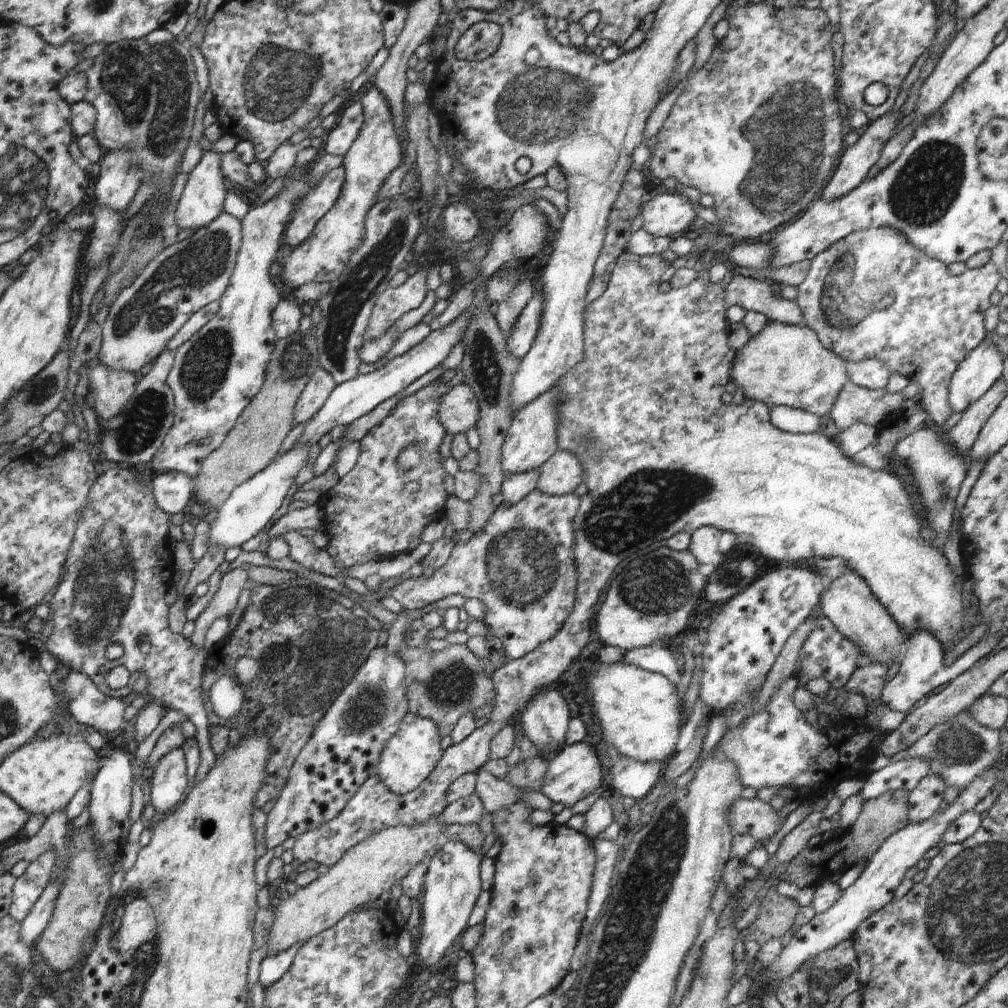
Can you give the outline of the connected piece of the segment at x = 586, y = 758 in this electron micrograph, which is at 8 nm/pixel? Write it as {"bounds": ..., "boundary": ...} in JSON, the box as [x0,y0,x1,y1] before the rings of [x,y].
{"bounds":[542,741,605,808],"boundary":[[[580,741],[579,743],[566,745],[556,755],[556,758],[553,758],[547,764],[542,794],[556,804],[560,802],[566,808],[570,808],[576,802],[588,798],[590,794],[600,791],[605,773],[592,743]]]}

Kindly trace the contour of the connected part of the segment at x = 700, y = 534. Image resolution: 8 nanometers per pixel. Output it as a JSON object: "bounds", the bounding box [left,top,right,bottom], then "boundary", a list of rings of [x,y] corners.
{"bounds":[688,527,724,567],"boundary":[[[700,527],[691,533],[688,550],[699,564],[713,564],[715,567],[722,562],[724,555],[718,549],[718,540],[722,531],[716,527]]]}

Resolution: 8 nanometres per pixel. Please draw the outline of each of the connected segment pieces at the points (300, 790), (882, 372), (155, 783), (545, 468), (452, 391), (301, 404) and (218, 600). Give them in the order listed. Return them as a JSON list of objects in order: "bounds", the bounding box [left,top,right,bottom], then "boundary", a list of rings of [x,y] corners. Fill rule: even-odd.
[{"bounds":[259,646,409,853],"boundary":[[[385,646],[376,647],[354,678],[342,689],[328,712],[318,721],[309,741],[298,753],[286,784],[279,792],[274,807],[267,814],[265,842],[259,845],[259,853],[280,846],[287,838],[296,838],[303,832],[320,828],[330,822],[346,806],[367,778],[377,774],[381,752],[391,736],[398,730],[404,715],[409,712],[406,696],[406,669],[398,653],[390,652]]]},{"bounds":[845,359,891,390],"boundary":[[[864,359],[858,362],[845,360],[845,367],[849,380],[868,390],[884,389],[891,376],[887,364],[876,359]]]},{"bounds":[147,748,190,816],"boundary":[[[183,748],[169,750],[160,758],[158,764],[147,776],[151,785],[151,790],[149,791],[151,803],[155,810],[163,812],[163,816],[165,816],[166,813],[173,811],[173,808],[176,808],[184,800],[190,788]]]},{"bounds":[537,449,584,495],"boundary":[[[558,449],[541,464],[537,487],[549,495],[565,495],[583,482],[584,472],[578,457],[570,451]]]},{"bounds":[438,383,479,436],"boundary":[[[465,383],[450,386],[438,407],[438,418],[452,436],[466,434],[477,426],[479,404],[472,389]]]},{"bounds":[293,366,336,424],"boundary":[[[319,366],[298,397],[293,412],[294,424],[310,420],[324,406],[336,385],[332,375]]]},{"bounds":[189,564,250,649],"boundary":[[[250,564],[241,565],[227,572],[220,581],[219,589],[212,601],[199,614],[195,620],[195,629],[189,641],[197,649],[204,648],[203,642],[210,623],[219,616],[230,616],[236,608],[240,591],[248,580],[248,567]]]}]

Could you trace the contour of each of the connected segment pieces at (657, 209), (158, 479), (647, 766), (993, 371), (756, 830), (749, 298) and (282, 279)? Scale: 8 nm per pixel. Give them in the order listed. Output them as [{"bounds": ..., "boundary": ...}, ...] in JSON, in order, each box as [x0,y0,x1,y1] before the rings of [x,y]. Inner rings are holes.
[{"bounds":[640,193,698,237],"boundary":[[[680,193],[658,195],[640,208],[644,217],[643,229],[652,236],[675,237],[680,234],[689,233],[694,228],[694,218],[698,218],[694,205],[690,203],[688,197]]]},{"bounds":[153,471,193,515],"boundary":[[[180,471],[163,472],[153,476],[153,497],[156,504],[169,515],[182,512],[193,497],[191,476]]]},{"bounds":[608,755,664,802],"boundary":[[[616,755],[617,763],[608,771],[613,786],[622,796],[631,796],[640,802],[660,782],[664,774],[662,761],[641,763],[627,756]]]},{"bounds":[948,337,1005,412],"boundary":[[[986,337],[955,369],[948,402],[953,412],[964,412],[1003,376],[1005,354]]]},{"bounds":[729,797,781,843],"boundary":[[[759,797],[734,801],[729,812],[729,823],[734,835],[749,834],[759,843],[772,838],[781,828],[781,816],[769,802]]]},{"bounds":[725,274,805,326],"boundary":[[[735,274],[725,290],[727,308],[736,305],[754,312],[761,312],[768,321],[787,325],[804,326],[805,318],[796,300],[773,293],[768,281],[756,280]]]},{"bounds":[277,88,403,291],"boundary":[[[370,88],[360,100],[363,123],[352,146],[343,156],[345,181],[336,204],[318,221],[312,234],[296,248],[290,249],[277,284],[286,291],[289,285],[296,289],[303,284],[334,282],[343,272],[349,258],[360,248],[364,238],[368,211],[378,203],[378,192],[392,171],[398,168],[403,157],[403,143],[397,138],[392,115],[382,93]]]}]

